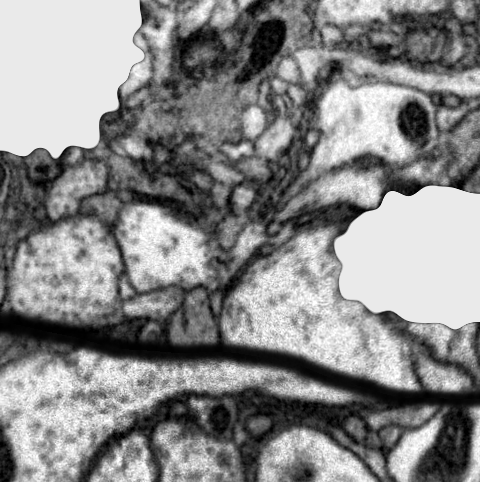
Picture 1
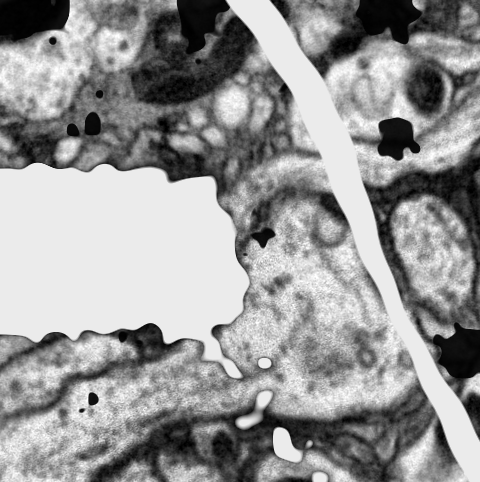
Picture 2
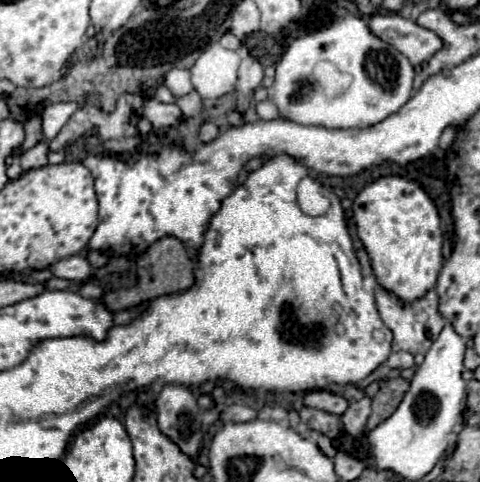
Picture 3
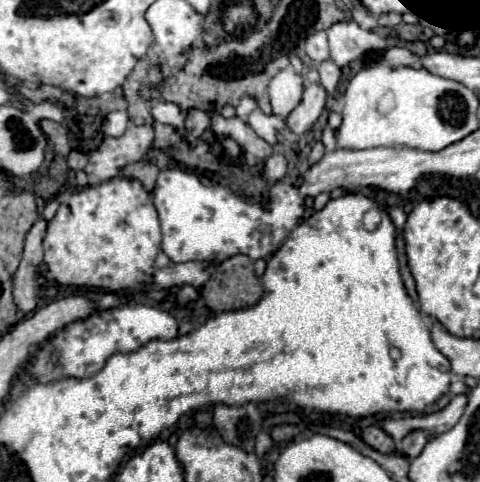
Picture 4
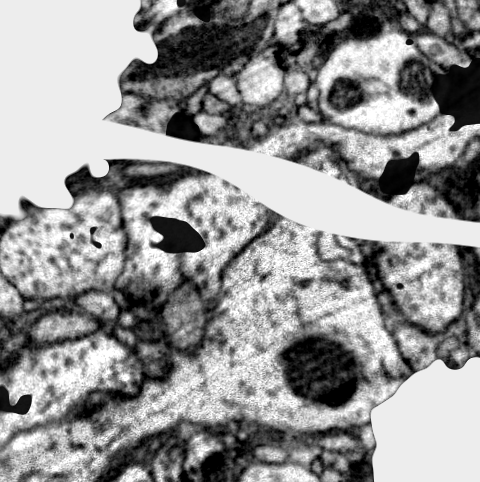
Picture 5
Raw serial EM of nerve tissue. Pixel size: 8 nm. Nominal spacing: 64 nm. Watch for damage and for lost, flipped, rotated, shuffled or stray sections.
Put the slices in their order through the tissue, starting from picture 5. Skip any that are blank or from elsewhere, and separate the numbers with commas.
5, 3, 2, 4, 1

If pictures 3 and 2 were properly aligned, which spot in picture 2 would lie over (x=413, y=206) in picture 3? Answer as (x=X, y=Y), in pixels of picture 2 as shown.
(x=443, y=217)

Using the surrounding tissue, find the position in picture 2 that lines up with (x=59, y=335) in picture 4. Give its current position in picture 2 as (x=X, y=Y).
(x=15, y=367)

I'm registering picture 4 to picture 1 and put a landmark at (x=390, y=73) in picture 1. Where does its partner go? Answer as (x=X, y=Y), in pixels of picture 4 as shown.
(x=430, y=66)

